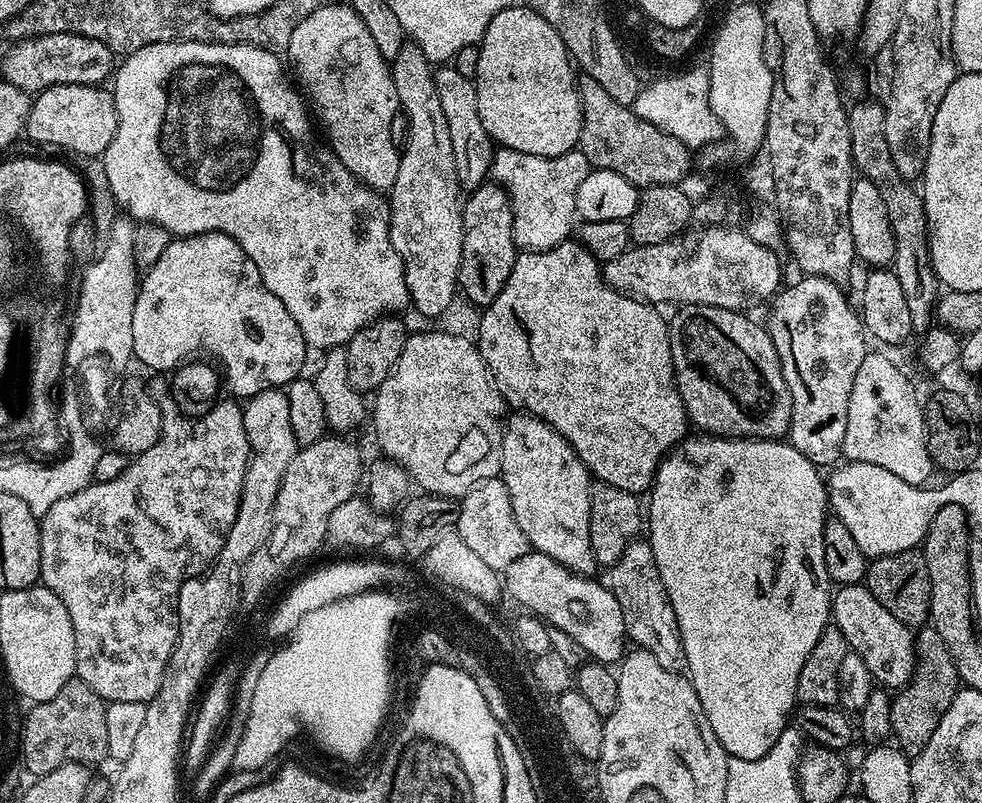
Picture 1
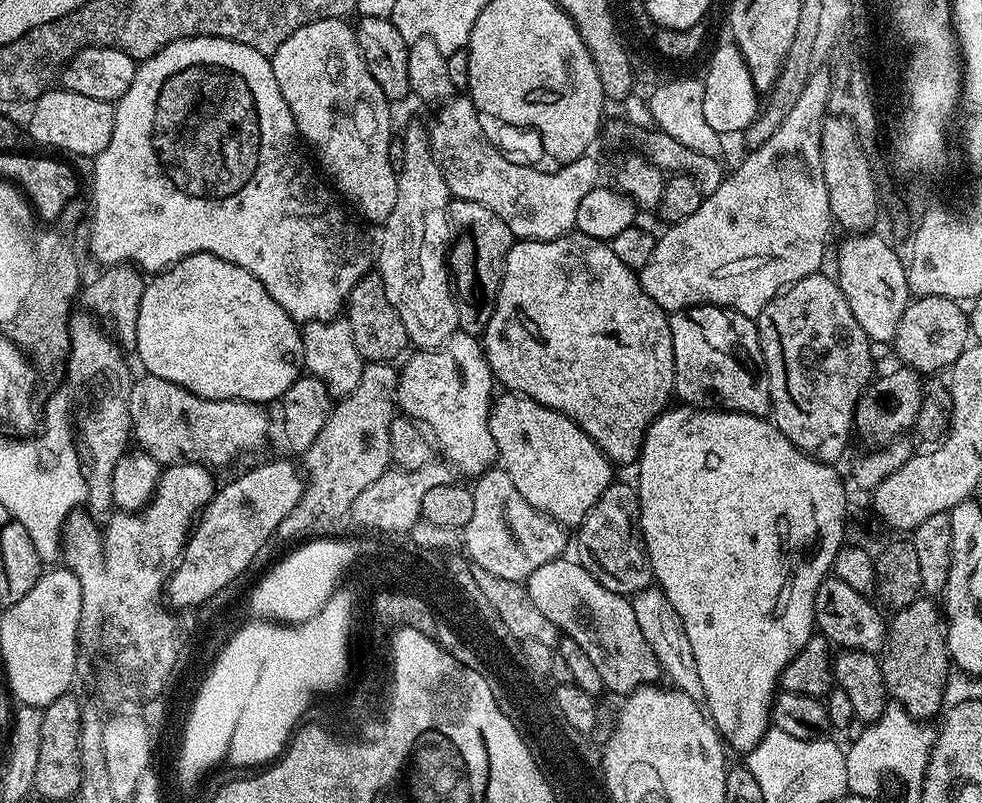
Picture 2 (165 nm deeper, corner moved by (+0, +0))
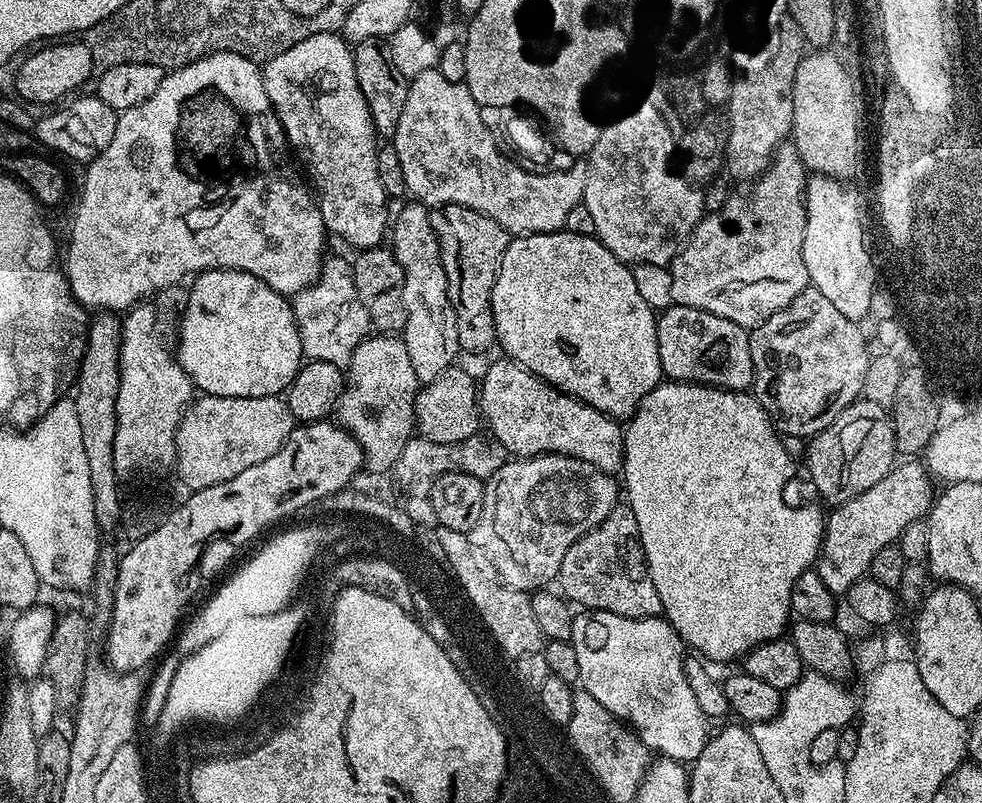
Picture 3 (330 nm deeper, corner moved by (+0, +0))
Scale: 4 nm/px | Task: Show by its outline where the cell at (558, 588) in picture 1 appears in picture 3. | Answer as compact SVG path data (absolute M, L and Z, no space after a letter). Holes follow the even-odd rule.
M584 610L572 617L571 642L574 654L578 654L582 687L594 694L595 700L602 702L610 714L631 726L647 748L661 757L681 762L694 761L698 754L702 754L704 745L710 739L710 731L684 672L685 645L667 619L651 616L643 620L626 618L622 614Z

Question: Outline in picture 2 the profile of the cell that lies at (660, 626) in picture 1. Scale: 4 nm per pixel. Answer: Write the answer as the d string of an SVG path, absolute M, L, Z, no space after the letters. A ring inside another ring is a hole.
M650 586L642 592L636 593L631 599L634 606L634 618L642 636L654 651L656 661L659 662L661 671L673 687L686 694L688 698L701 703L705 696L702 680L698 675L698 666L695 665L694 652L690 650L690 642L686 638L685 628L682 626L678 612L670 605L663 591L656 586Z

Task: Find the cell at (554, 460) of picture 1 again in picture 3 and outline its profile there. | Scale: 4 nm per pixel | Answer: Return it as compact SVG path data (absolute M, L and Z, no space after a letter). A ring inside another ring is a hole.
M499 358L484 372L484 380L479 381L478 395L480 397L480 411L487 431L498 442L502 442L505 453L516 458L530 456L573 456L579 460L590 462L598 470L609 474L621 471L624 462L624 428L611 416L594 410L586 402L559 392L555 386L528 372L520 364L507 358Z

